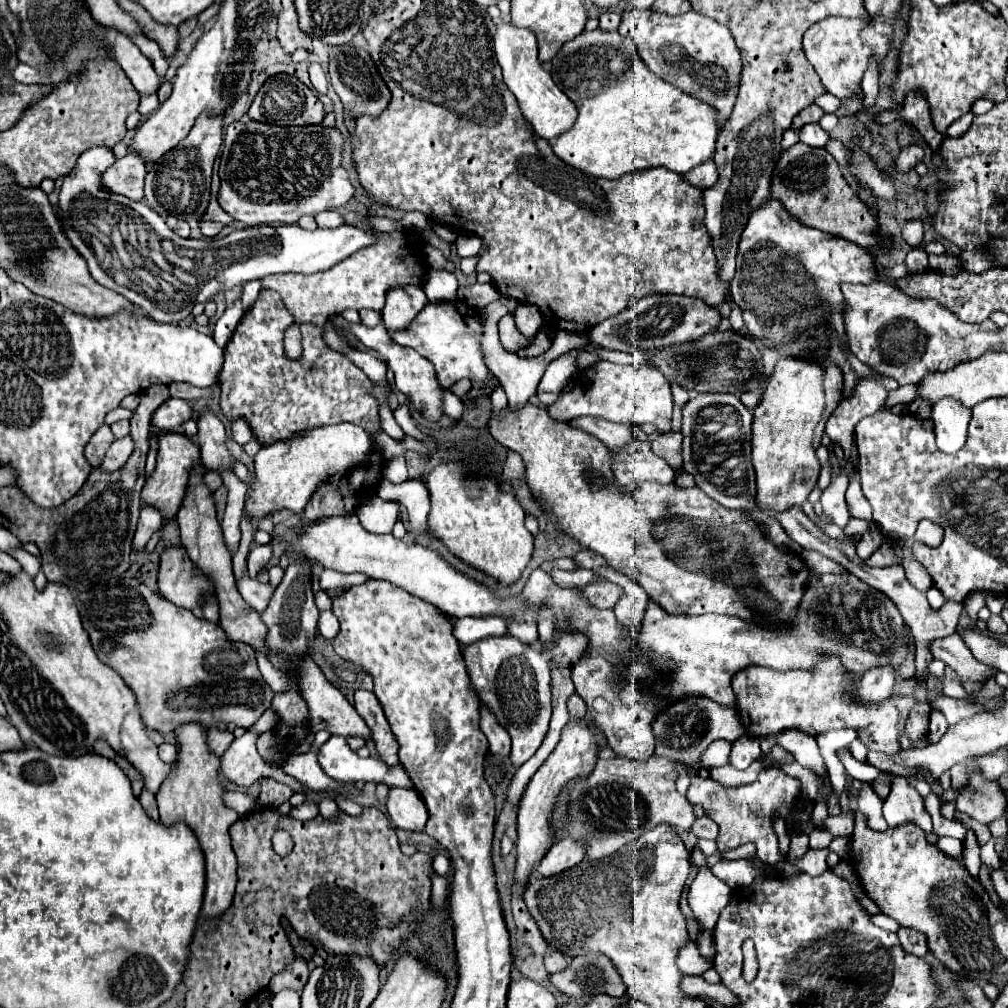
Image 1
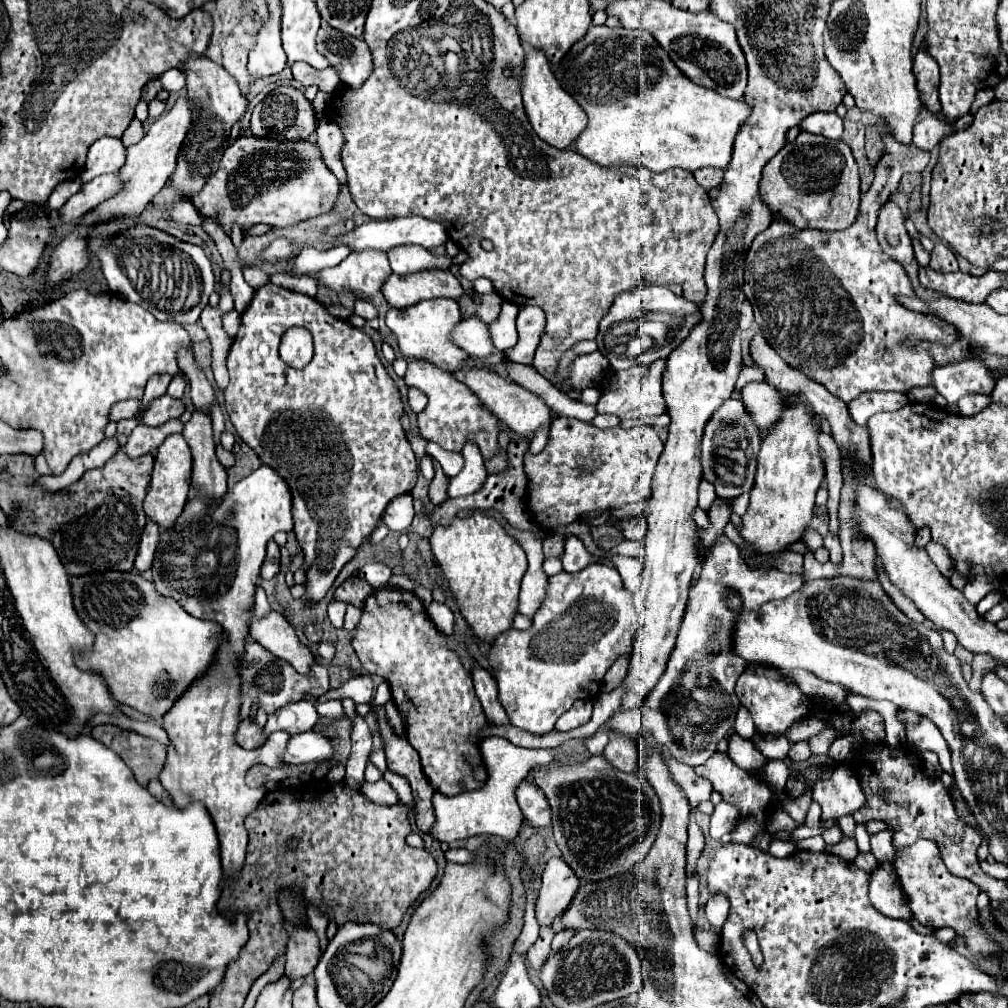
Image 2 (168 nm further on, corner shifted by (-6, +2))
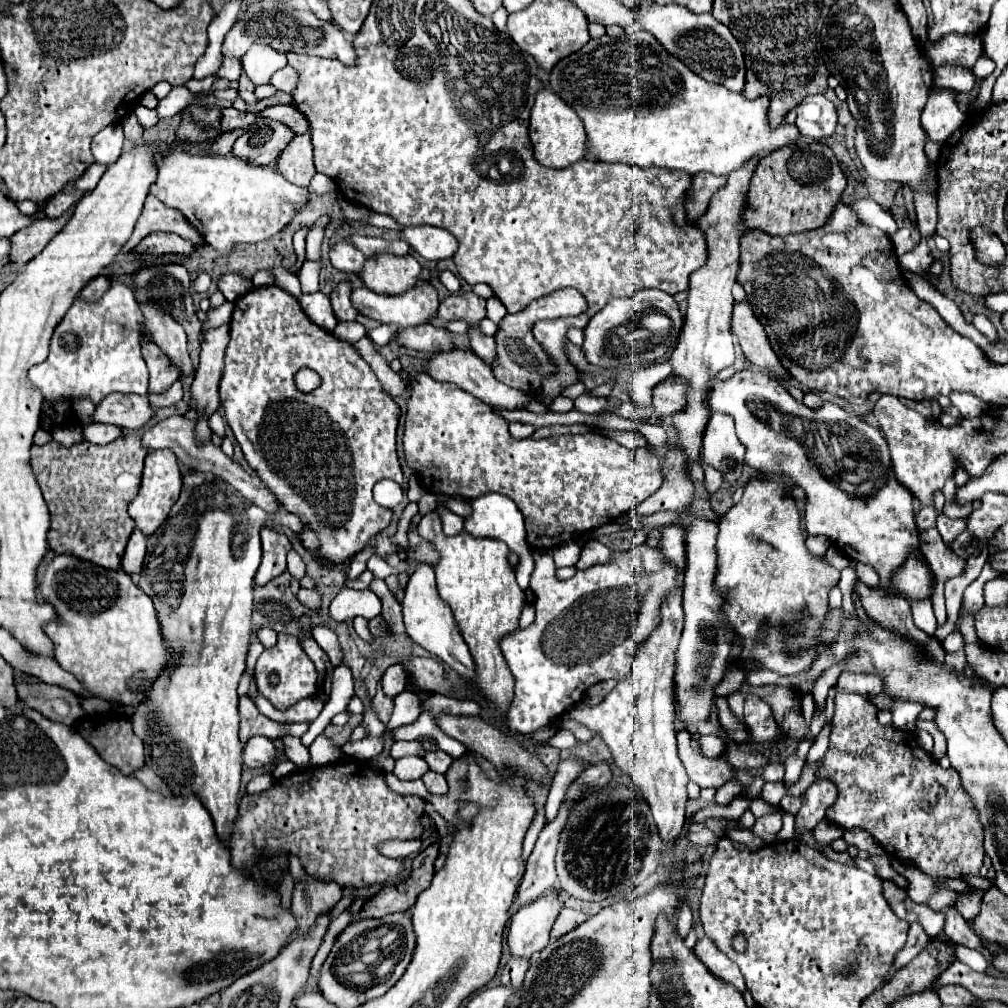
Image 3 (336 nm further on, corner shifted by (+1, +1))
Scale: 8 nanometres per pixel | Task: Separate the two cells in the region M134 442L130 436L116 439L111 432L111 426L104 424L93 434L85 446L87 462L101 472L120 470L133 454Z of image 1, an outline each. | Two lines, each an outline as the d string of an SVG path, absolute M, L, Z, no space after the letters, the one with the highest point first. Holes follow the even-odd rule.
M104 424L102 427L99 427L98 431L93 434L91 440L87 443L87 446L85 446L85 458L87 462L93 468L100 467L106 452L115 440L116 438L111 432L110 425Z
M130 436L113 441L98 469L101 472L110 473L120 470L120 467L123 467L131 454L133 454L133 445L134 442Z

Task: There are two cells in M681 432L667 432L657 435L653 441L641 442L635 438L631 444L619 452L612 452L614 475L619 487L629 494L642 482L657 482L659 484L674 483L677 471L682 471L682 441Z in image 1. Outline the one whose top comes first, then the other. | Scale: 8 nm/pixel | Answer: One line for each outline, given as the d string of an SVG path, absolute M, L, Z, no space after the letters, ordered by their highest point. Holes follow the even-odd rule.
M667 432L657 435L650 442L651 450L655 455L659 455L671 466L672 470L682 471L682 441L681 432Z
M633 438L624 450L613 451L612 457L616 482L629 494L634 494L642 482L674 483L677 471L655 455L649 442Z

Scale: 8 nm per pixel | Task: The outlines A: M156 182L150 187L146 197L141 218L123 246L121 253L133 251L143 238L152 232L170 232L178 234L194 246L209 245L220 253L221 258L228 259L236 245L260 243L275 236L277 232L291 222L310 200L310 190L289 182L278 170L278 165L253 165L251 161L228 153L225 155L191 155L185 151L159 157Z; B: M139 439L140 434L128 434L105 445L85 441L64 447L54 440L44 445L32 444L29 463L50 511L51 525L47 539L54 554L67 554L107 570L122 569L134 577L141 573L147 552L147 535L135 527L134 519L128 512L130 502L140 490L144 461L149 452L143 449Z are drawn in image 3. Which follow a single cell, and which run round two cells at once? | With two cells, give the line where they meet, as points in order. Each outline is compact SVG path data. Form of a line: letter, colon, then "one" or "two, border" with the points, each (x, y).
A: two, border (149, 194), (152, 193), (167, 206), (169, 205), (178, 211), (201, 235), (205, 244)
B: two, border (135, 527), (131, 531), (125, 545), (120, 563), (121, 568)

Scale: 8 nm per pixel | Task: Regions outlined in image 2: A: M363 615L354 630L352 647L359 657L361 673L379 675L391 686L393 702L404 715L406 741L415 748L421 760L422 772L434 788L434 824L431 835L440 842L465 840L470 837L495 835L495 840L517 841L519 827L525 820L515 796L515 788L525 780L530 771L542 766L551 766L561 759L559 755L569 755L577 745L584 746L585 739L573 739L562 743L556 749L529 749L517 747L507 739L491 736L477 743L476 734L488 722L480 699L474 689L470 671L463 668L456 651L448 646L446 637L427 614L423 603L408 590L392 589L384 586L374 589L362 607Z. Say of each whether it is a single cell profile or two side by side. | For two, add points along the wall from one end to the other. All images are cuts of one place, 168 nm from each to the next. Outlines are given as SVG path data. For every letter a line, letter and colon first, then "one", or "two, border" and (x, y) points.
A: two, border (480, 744), (479, 752), (487, 780), (478, 788), (463, 789), (453, 796), (434, 792)

